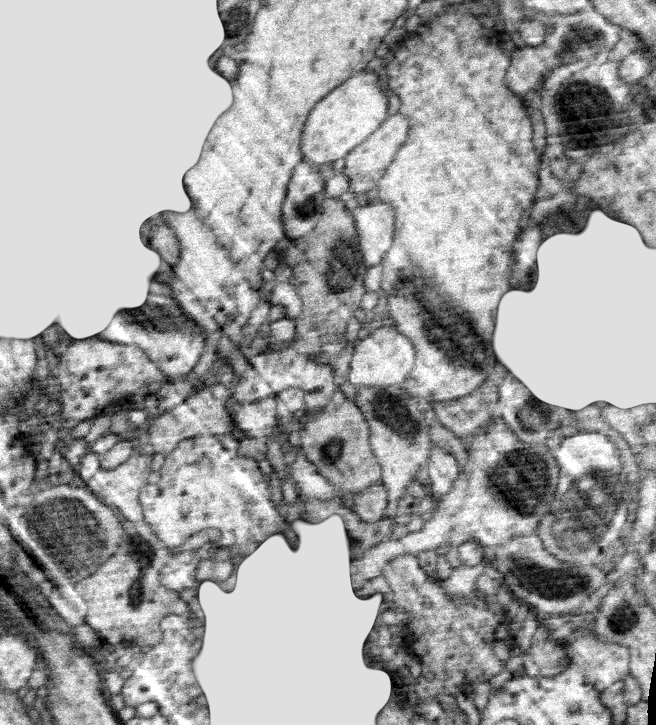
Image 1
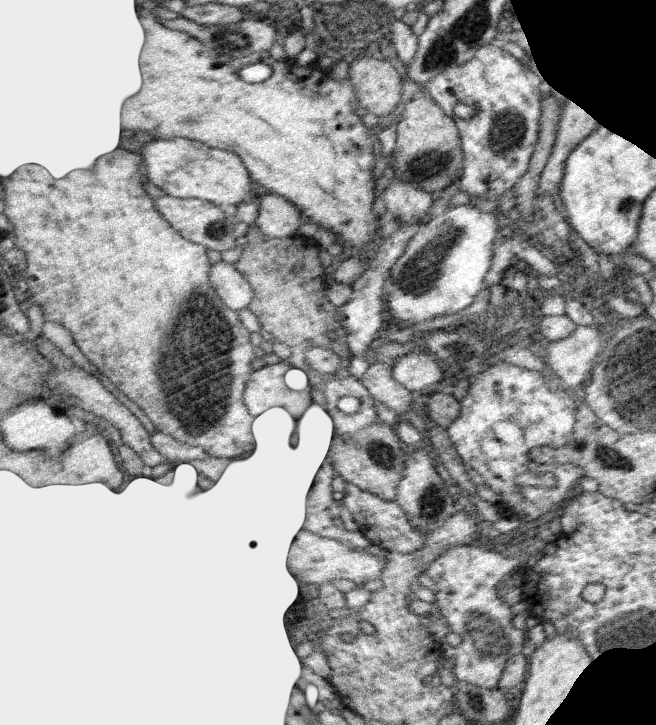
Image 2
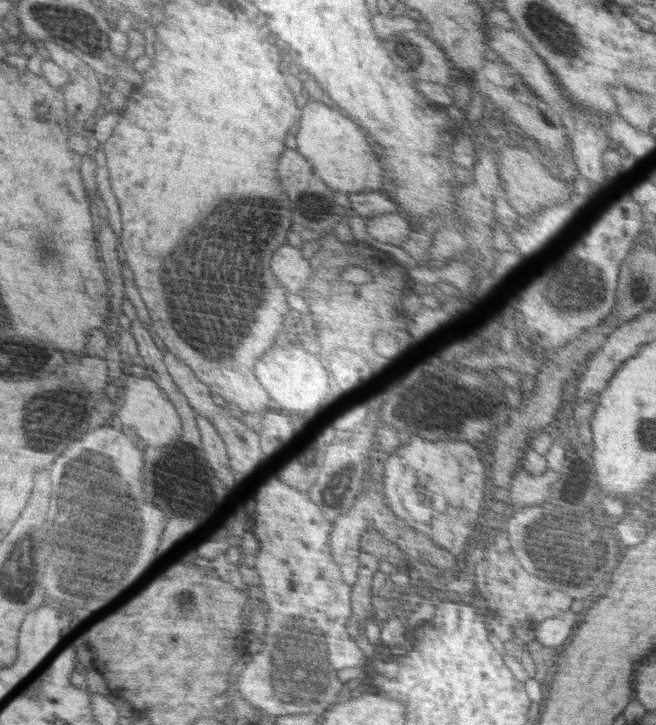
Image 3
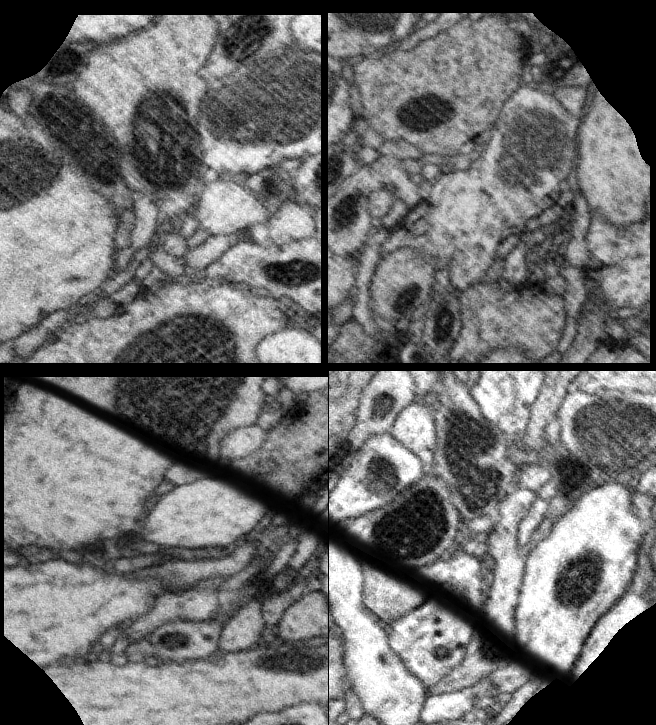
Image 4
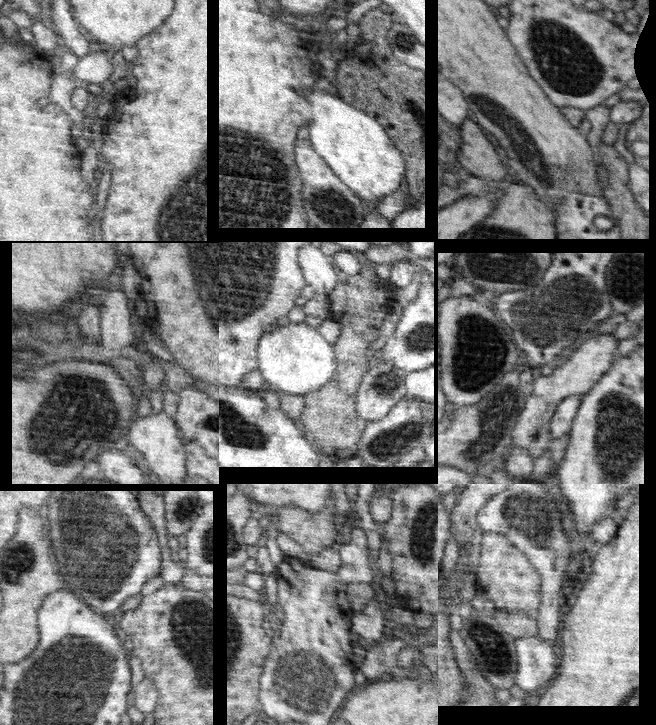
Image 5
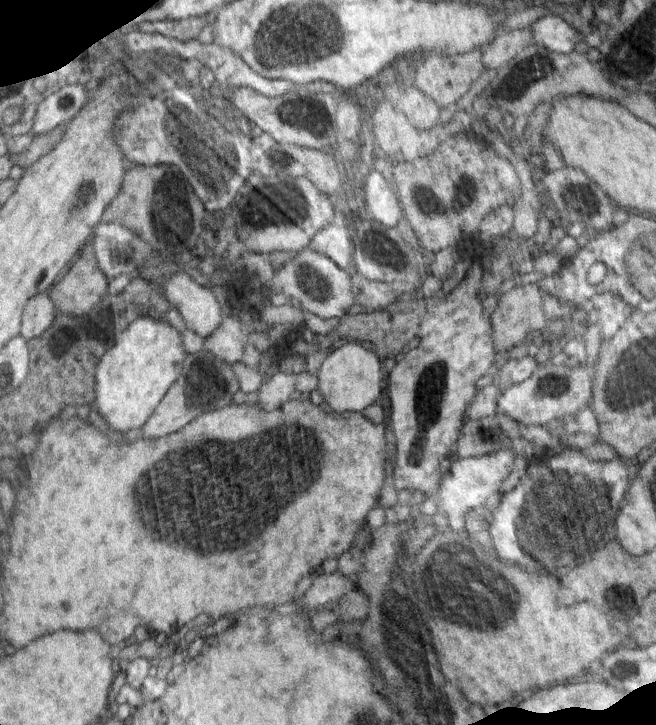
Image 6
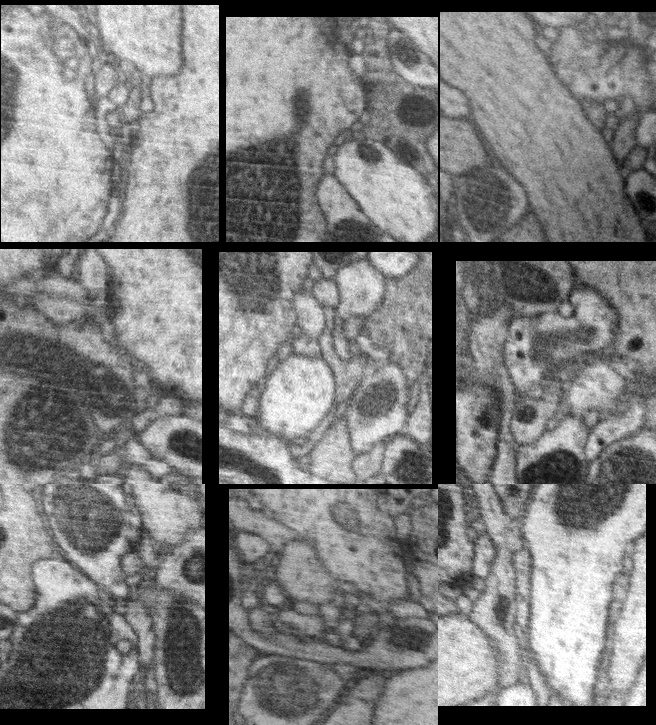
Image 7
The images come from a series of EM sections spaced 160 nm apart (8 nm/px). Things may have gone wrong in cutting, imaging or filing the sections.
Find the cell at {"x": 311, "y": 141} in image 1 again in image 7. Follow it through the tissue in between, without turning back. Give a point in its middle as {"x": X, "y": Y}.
{"x": 394, "y": 194}

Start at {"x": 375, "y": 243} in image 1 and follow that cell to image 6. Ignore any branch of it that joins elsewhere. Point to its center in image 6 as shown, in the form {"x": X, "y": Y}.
{"x": 281, "y": 386}

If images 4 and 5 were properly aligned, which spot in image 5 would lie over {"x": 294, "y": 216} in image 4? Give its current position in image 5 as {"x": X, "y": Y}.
{"x": 197, "y": 471}

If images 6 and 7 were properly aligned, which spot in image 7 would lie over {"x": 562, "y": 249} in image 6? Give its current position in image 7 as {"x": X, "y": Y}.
{"x": 346, "y": 609}

